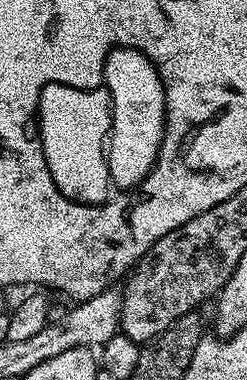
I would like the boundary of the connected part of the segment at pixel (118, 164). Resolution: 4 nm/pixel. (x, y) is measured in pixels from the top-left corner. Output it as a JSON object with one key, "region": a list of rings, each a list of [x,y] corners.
{"region":[[[118,46],[105,59],[103,86],[110,93],[111,124],[107,161],[111,184],[129,191],[140,184],[157,164],[165,129],[166,92],[158,69],[145,53]]]}

